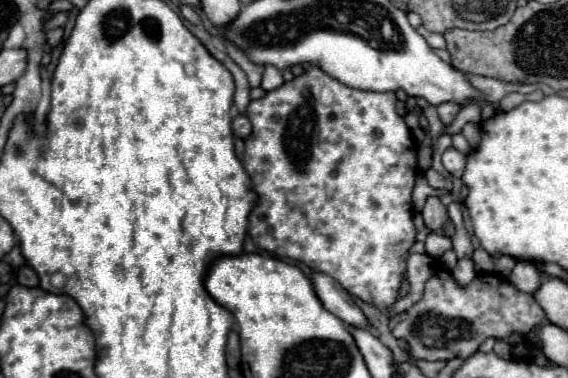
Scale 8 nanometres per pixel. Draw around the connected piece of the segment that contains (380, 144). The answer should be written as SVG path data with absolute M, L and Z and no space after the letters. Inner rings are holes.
M304 65L304 69L306 69L304 75L294 77L290 83L284 83L282 87L270 91L266 97L262 97L258 101L250 101L250 105L248 105L246 115L252 121L252 135L246 139L244 167L248 169L248 175L252 179L252 187L260 197L258 205L250 213L248 233L250 233L252 241L258 247L262 247L264 251L276 253L280 257L298 259L298 261L306 263L308 267L312 267L314 271L330 275L350 295L362 299L364 303L372 303L380 309L388 309L398 299L398 291L400 291L404 271L406 271L406 259L408 259L410 247L414 245L414 237L416 237L416 229L412 223L412 199L410 199L414 179L416 179L416 145L412 141L412 135L410 135L406 121L396 113L396 95L394 93L374 93L374 91L350 89L350 87L338 83L336 79L328 77L320 67ZM324 87L330 89L330 93L334 97L334 101L330 105L324 105L320 101L320 93Z

